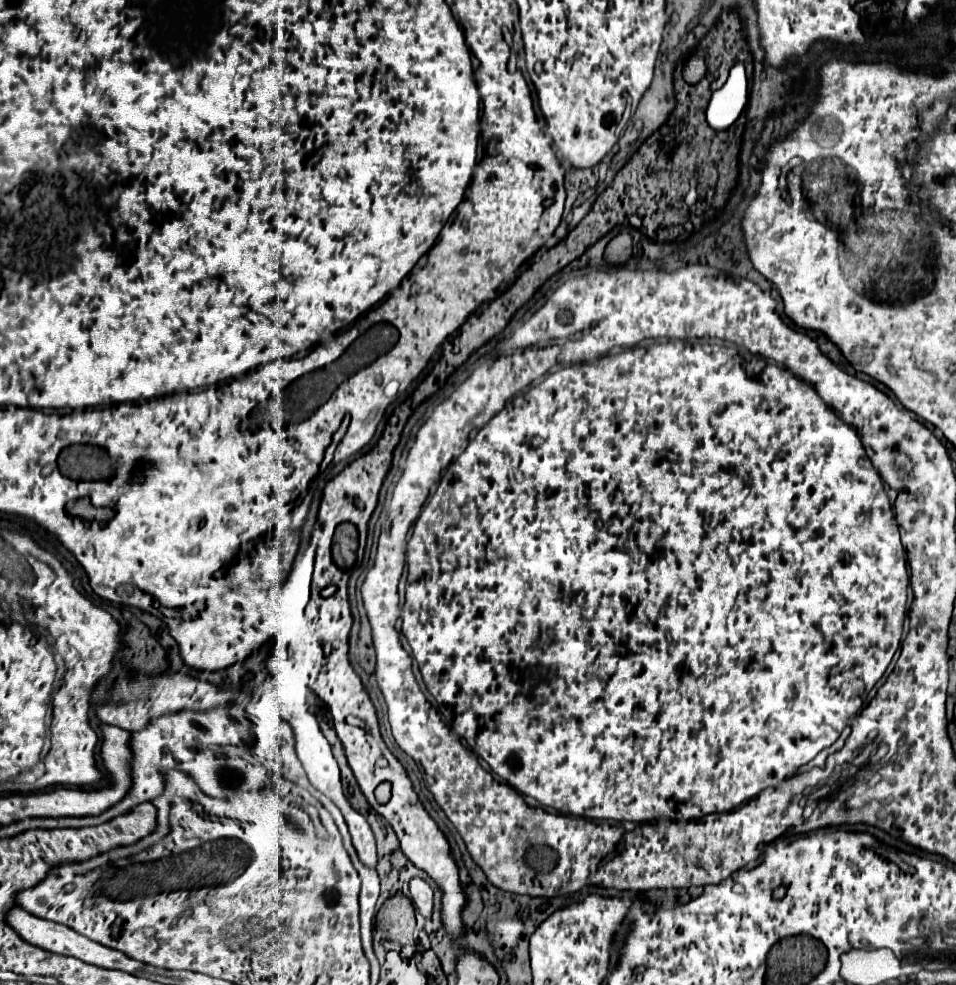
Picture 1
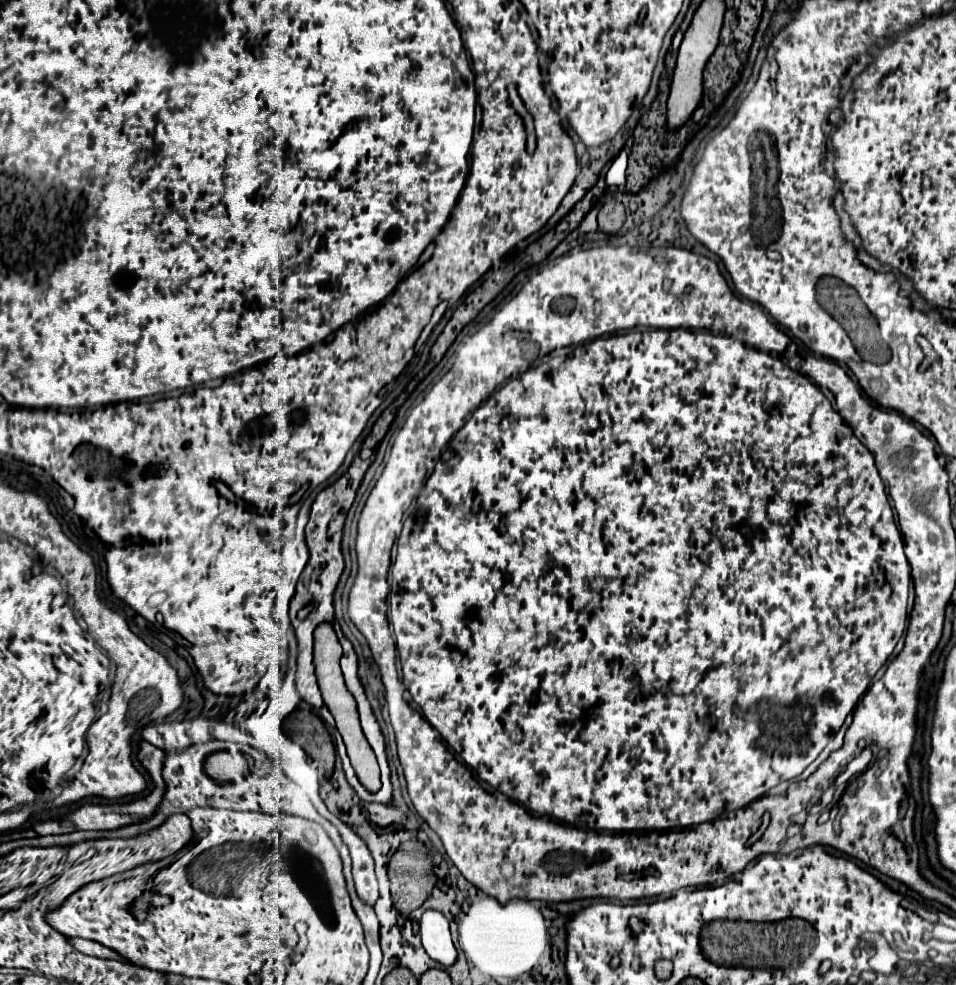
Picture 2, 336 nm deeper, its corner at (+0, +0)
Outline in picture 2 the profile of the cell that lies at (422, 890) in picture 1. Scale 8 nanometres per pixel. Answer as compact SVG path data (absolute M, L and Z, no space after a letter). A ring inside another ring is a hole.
M428 910L422 916L420 922L420 936L422 936L422 946L426 950L426 954L438 962L442 968L450 968L456 962L456 948L452 944L452 936L450 936L450 926L448 920L436 912L436 910Z

